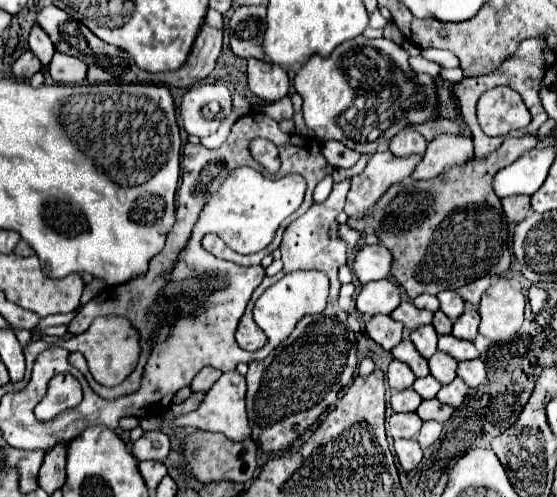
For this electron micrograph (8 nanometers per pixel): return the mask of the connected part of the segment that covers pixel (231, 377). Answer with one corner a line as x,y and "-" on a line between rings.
235,370
235,372
225,372
215,384
213,388
205,394
205,400
201,402
201,406
185,416
179,416
167,420
162,417
163,427
171,428
193,426
199,430
209,430
209,432
221,432
225,436
229,436
231,440
245,440
249,438
249,422
247,422
247,412
245,412
245,378

